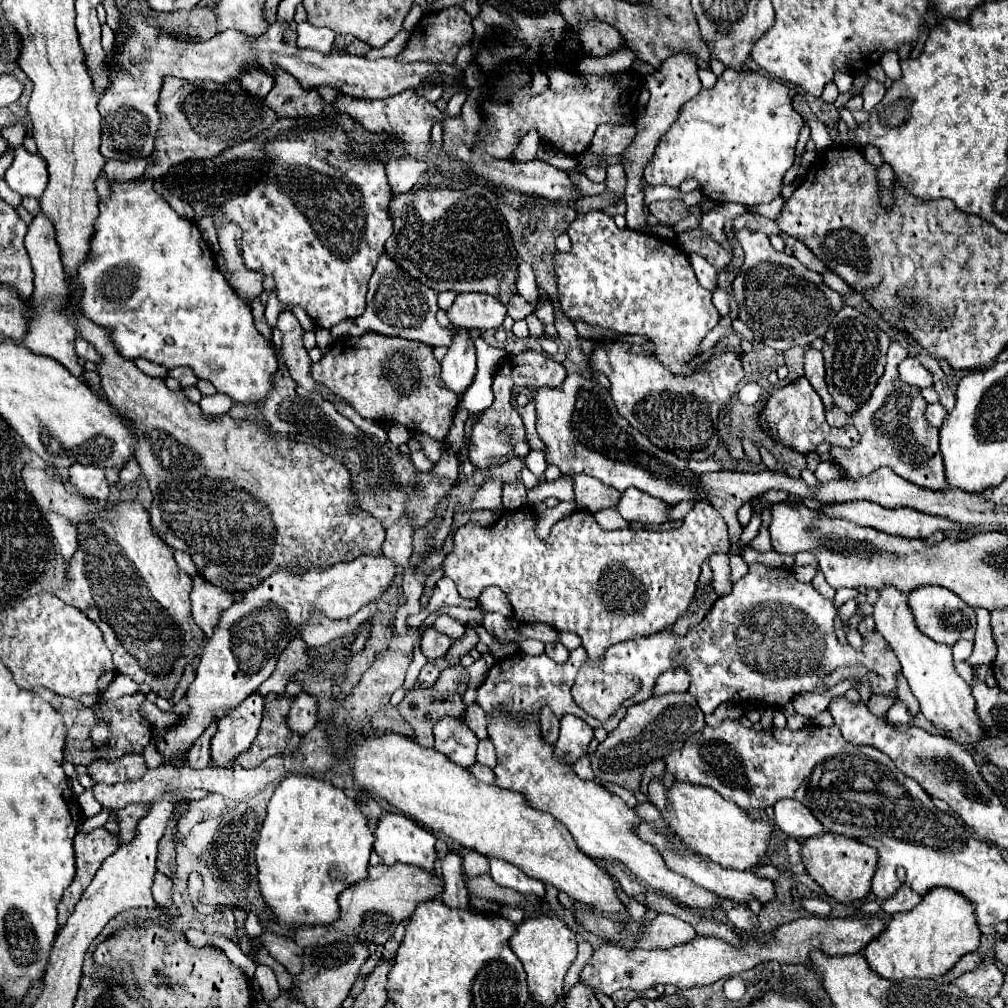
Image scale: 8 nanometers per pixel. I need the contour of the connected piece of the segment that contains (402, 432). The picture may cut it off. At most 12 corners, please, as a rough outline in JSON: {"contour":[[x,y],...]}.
{"contour":[[390,423],[388,437],[394,447],[406,443],[412,433],[400,423]]}

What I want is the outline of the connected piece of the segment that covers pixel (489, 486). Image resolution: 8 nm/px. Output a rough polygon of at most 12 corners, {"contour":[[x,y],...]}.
{"contour":[[486,479],[466,511],[498,509],[502,481]]}

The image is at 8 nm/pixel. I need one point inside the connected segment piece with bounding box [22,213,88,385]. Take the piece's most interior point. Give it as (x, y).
(51, 333)

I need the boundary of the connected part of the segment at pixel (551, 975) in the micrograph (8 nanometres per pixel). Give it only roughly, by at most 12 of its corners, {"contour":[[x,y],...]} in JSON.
{"contour":[[528,915],[510,947],[530,997],[560,1001],[576,937],[552,915]]}

